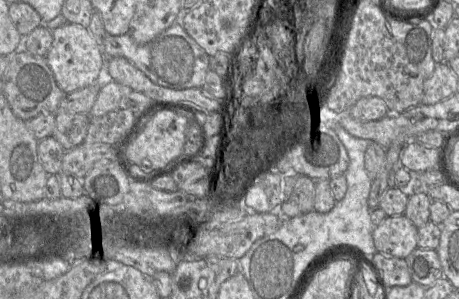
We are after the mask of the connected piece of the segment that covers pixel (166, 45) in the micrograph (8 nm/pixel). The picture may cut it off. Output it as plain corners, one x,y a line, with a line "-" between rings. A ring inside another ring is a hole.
174,22
168,29
144,44
137,43
130,33
107,35
105,55
109,58
123,57
141,70
153,83
178,90
201,88
210,69
210,56
189,36
179,22

